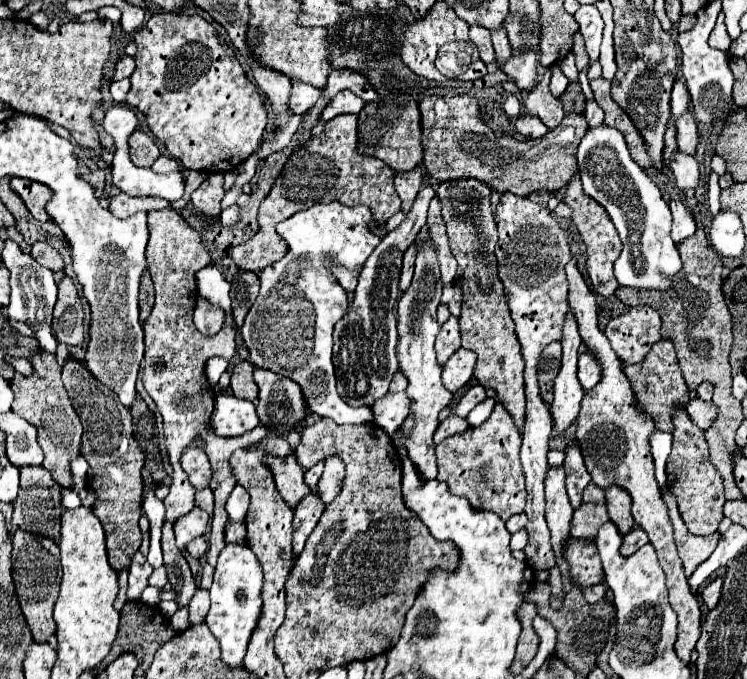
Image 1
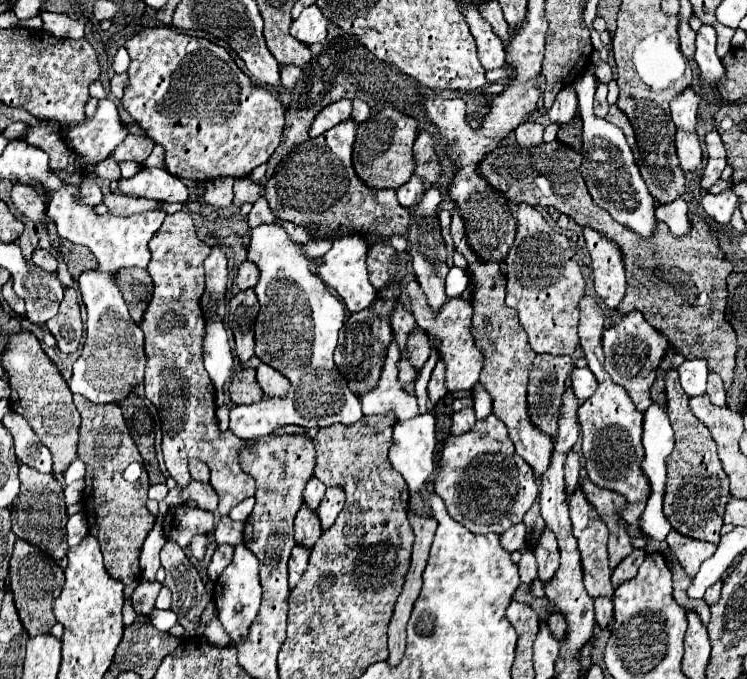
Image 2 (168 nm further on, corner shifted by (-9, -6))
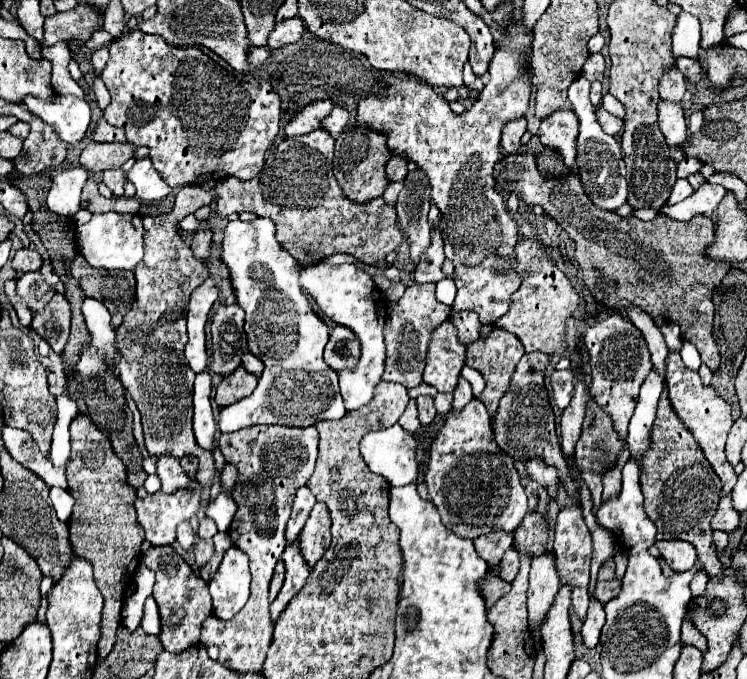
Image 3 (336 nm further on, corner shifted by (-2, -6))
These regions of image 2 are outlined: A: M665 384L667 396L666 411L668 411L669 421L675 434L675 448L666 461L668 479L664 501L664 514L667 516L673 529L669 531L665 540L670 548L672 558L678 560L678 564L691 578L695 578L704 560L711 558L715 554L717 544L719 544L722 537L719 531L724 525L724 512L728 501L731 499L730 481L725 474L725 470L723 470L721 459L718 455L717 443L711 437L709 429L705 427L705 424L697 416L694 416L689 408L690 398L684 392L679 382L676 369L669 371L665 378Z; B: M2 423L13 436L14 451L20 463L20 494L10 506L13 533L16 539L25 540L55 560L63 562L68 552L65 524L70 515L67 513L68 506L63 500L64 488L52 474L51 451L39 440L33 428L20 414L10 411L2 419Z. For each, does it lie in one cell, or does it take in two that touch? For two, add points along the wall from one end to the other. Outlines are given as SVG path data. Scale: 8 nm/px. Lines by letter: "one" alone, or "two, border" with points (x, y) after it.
A: two, border (673, 529), (696, 539), (711, 541), (716, 545)
B: two, border (20, 464), (25, 463), (40, 472), (51, 473)

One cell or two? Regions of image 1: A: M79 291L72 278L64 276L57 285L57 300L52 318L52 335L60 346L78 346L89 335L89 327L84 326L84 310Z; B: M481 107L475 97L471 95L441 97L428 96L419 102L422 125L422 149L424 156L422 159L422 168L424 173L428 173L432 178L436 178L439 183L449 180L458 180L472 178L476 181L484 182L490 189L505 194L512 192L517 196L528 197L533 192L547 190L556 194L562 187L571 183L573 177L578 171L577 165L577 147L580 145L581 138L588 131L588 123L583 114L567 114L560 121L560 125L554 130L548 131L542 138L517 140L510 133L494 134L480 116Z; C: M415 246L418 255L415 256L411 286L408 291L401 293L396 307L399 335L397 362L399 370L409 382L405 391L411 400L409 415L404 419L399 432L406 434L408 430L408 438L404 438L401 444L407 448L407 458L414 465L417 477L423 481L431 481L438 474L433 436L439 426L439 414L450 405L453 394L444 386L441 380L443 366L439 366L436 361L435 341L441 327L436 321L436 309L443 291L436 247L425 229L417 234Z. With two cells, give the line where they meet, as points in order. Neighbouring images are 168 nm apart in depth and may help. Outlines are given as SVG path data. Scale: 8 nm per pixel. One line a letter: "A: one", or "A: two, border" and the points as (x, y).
A: one
B: one
C: one

